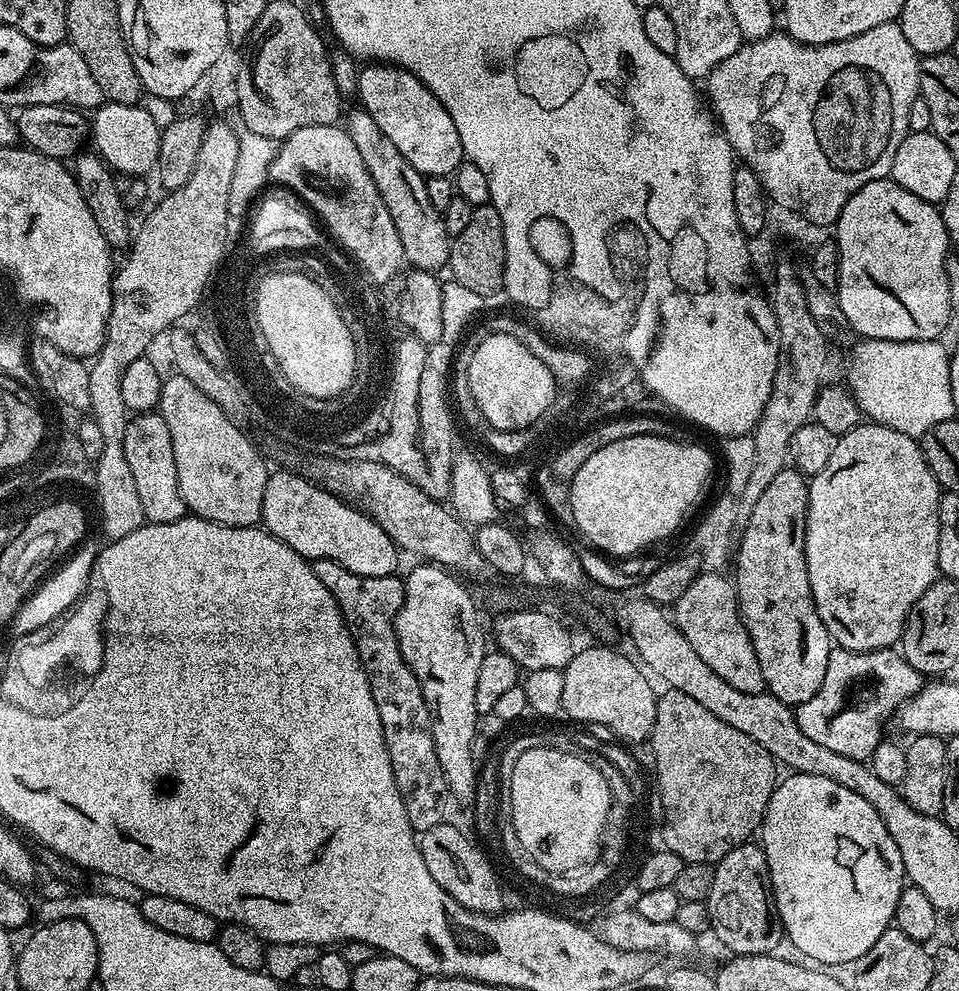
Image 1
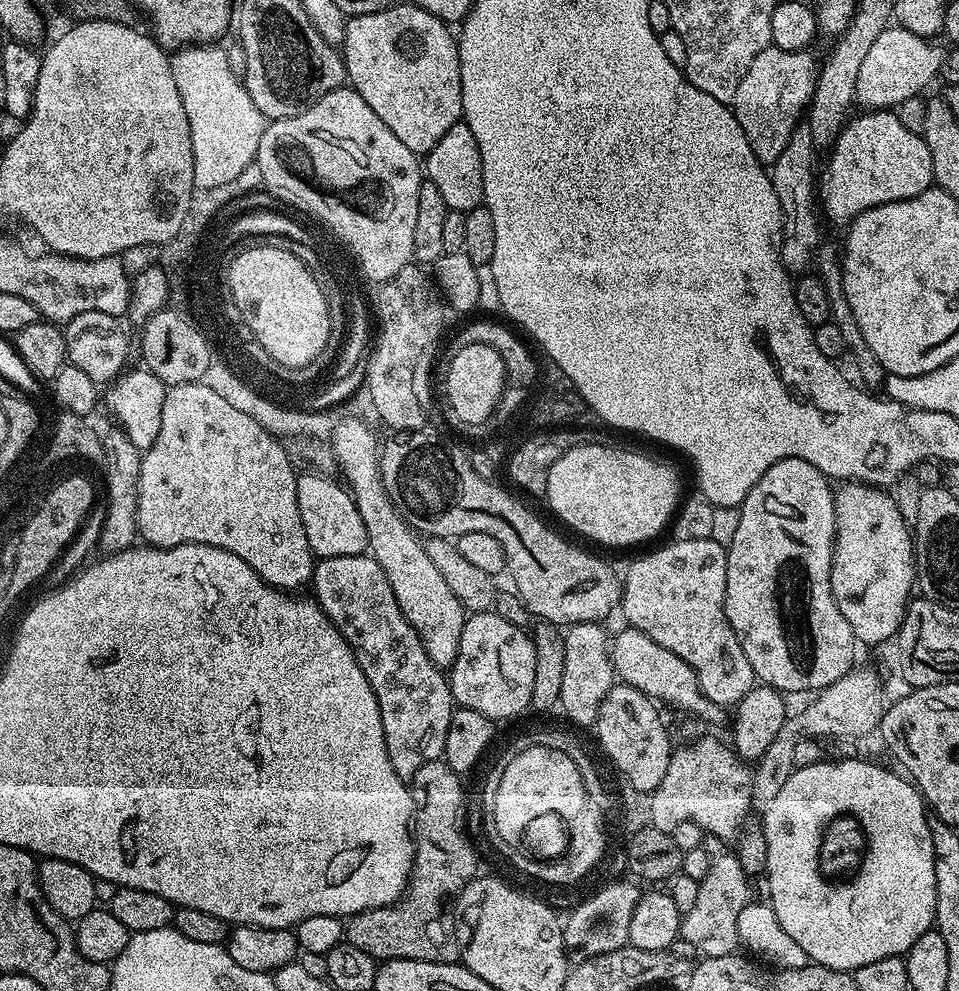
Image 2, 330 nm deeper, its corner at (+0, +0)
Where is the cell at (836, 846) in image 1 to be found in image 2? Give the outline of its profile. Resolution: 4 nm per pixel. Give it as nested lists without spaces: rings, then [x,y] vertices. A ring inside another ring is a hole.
[[[825,758],[818,764],[793,770],[790,778],[786,778],[786,786],[782,786],[782,790],[778,790],[778,795],[770,798],[763,805],[762,835],[766,846],[769,896],[767,899],[782,929],[786,930],[799,946],[802,946],[813,964],[821,964],[830,970],[852,974],[857,968],[867,966],[870,962],[879,962],[881,958],[904,956],[910,950],[910,946],[914,946],[914,942],[922,938],[922,934],[933,931],[936,923],[936,879],[934,878],[934,838],[930,834],[928,825],[930,816],[926,811],[924,797],[920,795],[920,789],[912,783],[911,779],[905,778],[899,771],[896,772],[891,772],[880,764],[871,764],[868,760]]]

